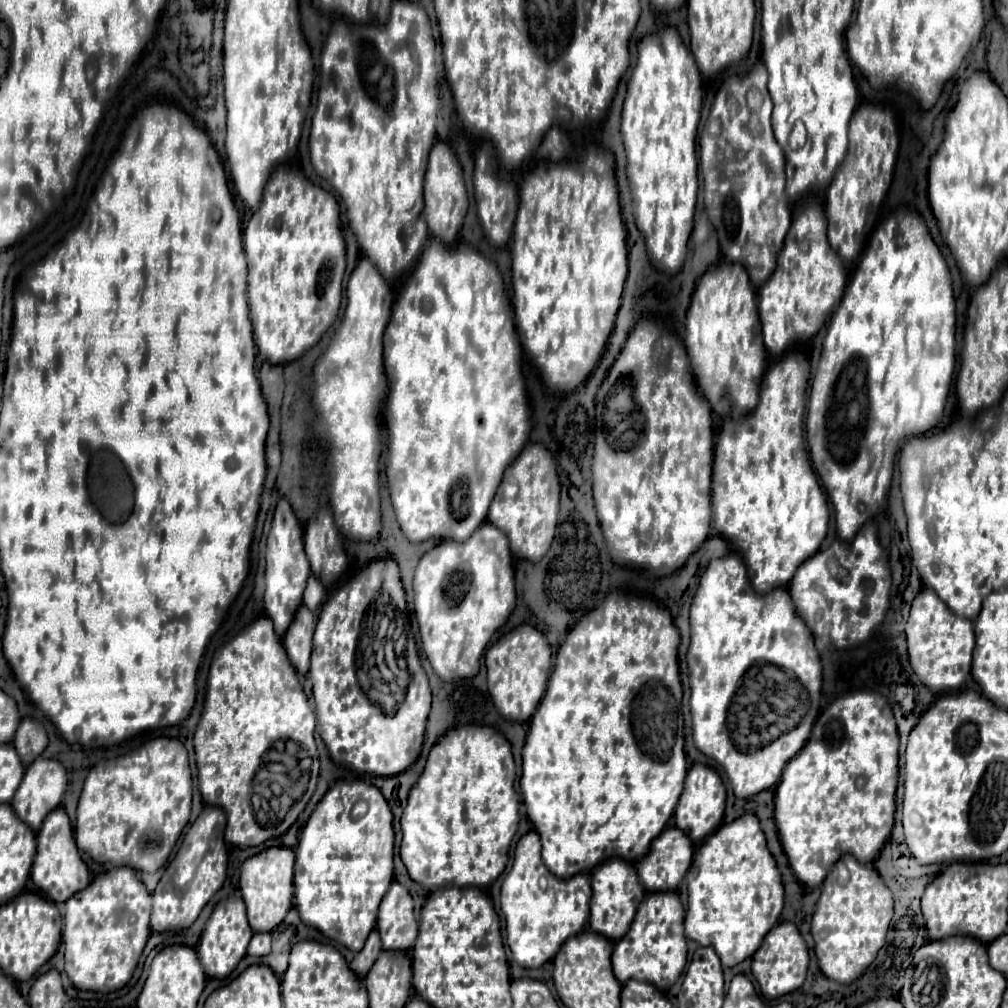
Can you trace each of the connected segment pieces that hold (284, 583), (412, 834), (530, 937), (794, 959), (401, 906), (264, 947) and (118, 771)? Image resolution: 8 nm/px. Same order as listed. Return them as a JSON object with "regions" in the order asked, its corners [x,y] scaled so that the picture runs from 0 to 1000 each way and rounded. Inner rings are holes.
{"regions":[[[[283,493],[277,495],[273,503],[273,511],[269,517],[269,525],[265,531],[265,547],[263,547],[263,608],[271,614],[275,630],[281,630],[287,622],[287,618],[293,612],[293,606],[297,598],[301,596],[301,584],[305,578],[305,572],[309,568],[303,545],[301,545],[301,527],[299,519],[293,513],[287,497]]],[[[471,717],[451,719],[451,721],[443,723],[438,729],[438,733],[430,739],[430,743],[426,745],[422,763],[416,769],[414,777],[408,781],[404,801],[402,801],[400,811],[398,811],[398,824],[400,824],[398,852],[400,852],[408,872],[418,876],[424,884],[434,882],[434,880],[443,880],[443,878],[455,878],[455,880],[459,880],[459,878],[471,878],[471,880],[487,878],[499,866],[499,862],[503,858],[505,840],[507,840],[509,828],[513,826],[513,818],[515,818],[515,795],[513,795],[513,789],[511,789],[511,783],[509,783],[509,775],[511,775],[511,757],[509,757],[509,749],[507,749],[507,737],[501,733],[501,729],[497,729],[493,723],[489,723],[485,719],[471,719]]],[[[533,824],[521,826],[511,840],[511,850],[497,880],[497,904],[501,908],[503,938],[511,953],[519,959],[537,959],[549,951],[557,936],[570,926],[576,926],[582,918],[586,894],[586,874],[580,866],[572,866],[564,872],[549,868],[537,852],[537,832]],[[539,872],[543,874],[539,882]]],[[[775,914],[771,916],[757,932],[755,939],[747,947],[747,967],[753,973],[753,979],[759,989],[769,991],[779,985],[785,985],[797,977],[799,967],[801,967],[801,957],[803,957],[803,943],[801,938],[785,914]]],[[[396,874],[388,876],[376,898],[374,922],[380,934],[380,941],[406,941],[414,932],[410,890]]],[[[253,926],[245,945],[247,947],[265,947],[269,943],[269,926]]],[[[154,731],[116,753],[96,757],[88,763],[84,773],[74,816],[76,840],[86,844],[94,854],[104,858],[126,858],[140,864],[156,864],[172,844],[182,820],[189,809],[189,763],[186,755],[186,743],[178,733]]]]}

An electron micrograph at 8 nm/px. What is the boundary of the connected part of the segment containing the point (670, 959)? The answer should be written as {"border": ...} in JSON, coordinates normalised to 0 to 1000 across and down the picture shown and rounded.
{"border":[[[670,884],[642,886],[634,896],[630,912],[620,930],[610,934],[608,941],[608,965],[612,973],[624,971],[642,973],[652,981],[664,981],[680,961],[682,955],[682,930],[678,922],[678,896]]]}

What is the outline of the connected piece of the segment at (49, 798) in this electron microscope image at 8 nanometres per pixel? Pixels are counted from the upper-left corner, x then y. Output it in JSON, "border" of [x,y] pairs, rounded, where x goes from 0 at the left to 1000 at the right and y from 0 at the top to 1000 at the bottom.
{"border":[[[37,751],[25,765],[23,775],[19,779],[19,783],[15,785],[13,793],[11,793],[11,801],[15,803],[17,811],[21,814],[25,814],[33,824],[39,822],[43,811],[61,799],[63,795],[63,787],[66,781],[66,765],[64,761],[57,755],[57,753],[45,753],[45,751]]]}

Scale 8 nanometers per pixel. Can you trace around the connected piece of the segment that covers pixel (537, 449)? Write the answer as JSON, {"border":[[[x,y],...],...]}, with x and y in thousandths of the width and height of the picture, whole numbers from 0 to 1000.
{"border":[[[525,439],[519,449],[501,465],[499,477],[489,493],[483,515],[505,535],[507,549],[533,559],[545,547],[555,515],[555,471],[545,445],[537,439]]]}

